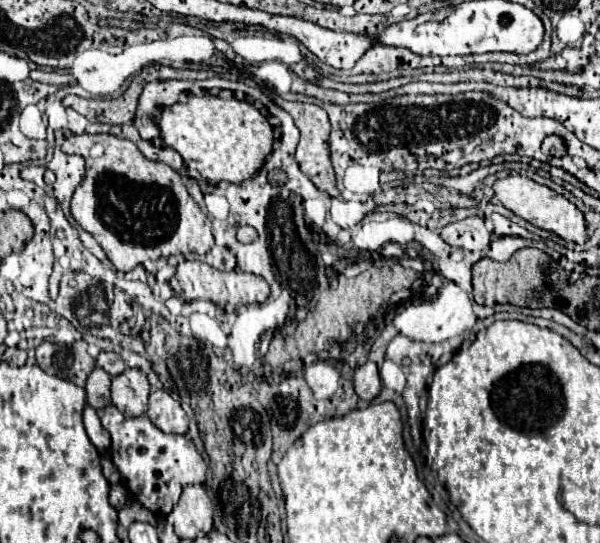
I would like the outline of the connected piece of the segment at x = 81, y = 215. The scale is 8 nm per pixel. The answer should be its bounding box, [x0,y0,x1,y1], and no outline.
[62,134,214,274]

